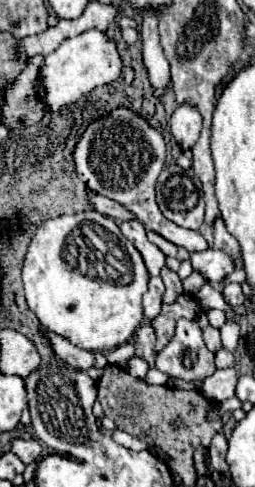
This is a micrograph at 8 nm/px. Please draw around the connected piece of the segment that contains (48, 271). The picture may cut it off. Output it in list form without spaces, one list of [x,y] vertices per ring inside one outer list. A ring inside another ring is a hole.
[[[95,210],[45,220],[33,236],[23,264],[27,304],[29,310],[39,318],[41,326],[67,338],[75,346],[93,352],[107,352],[111,348],[117,348],[119,344],[125,344],[133,336],[135,328],[143,320],[141,298],[147,292],[147,282],[149,272],[139,250],[121,234],[113,218],[103,216]]]

